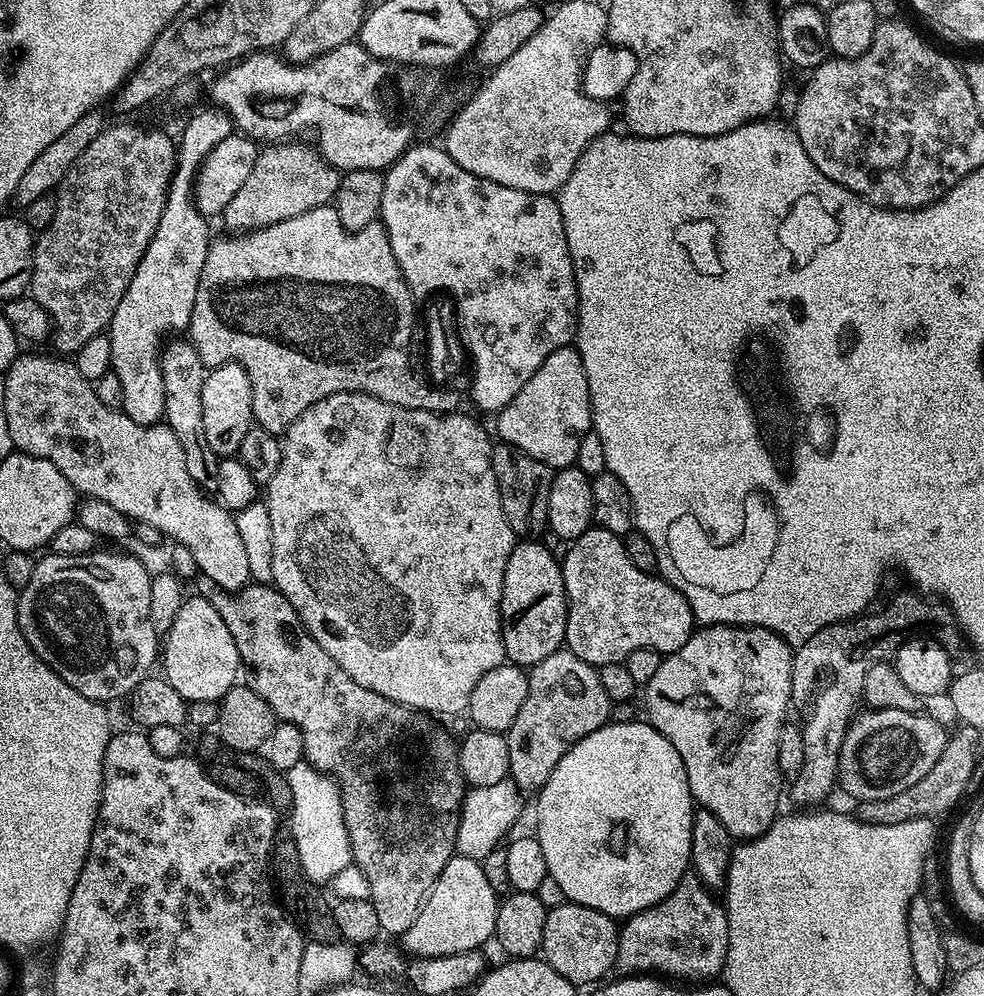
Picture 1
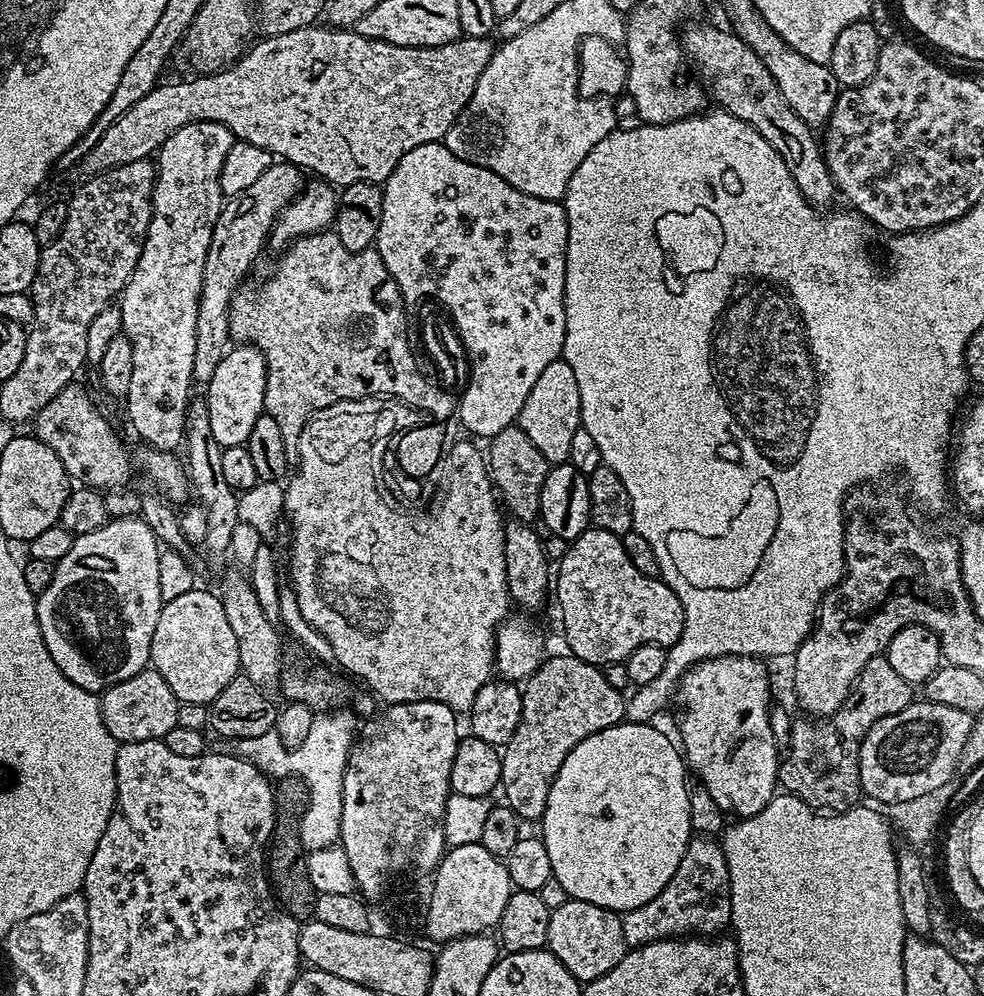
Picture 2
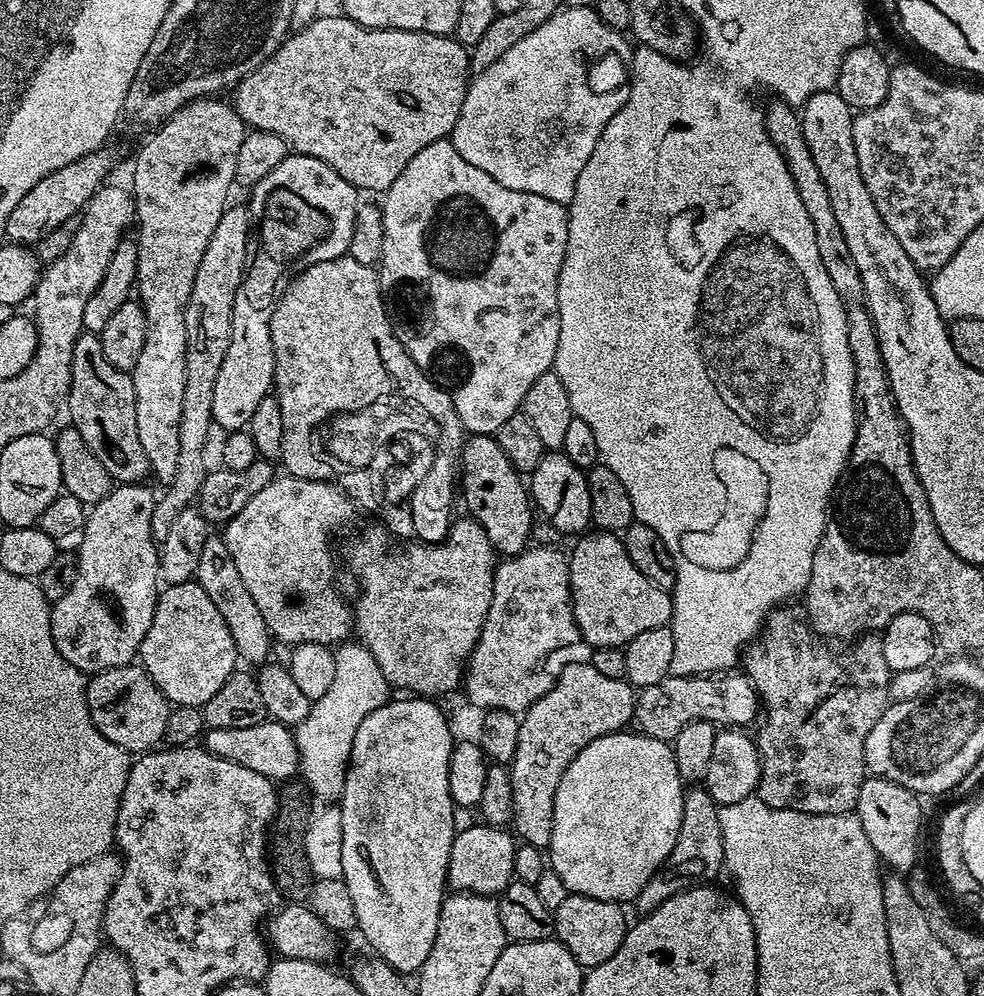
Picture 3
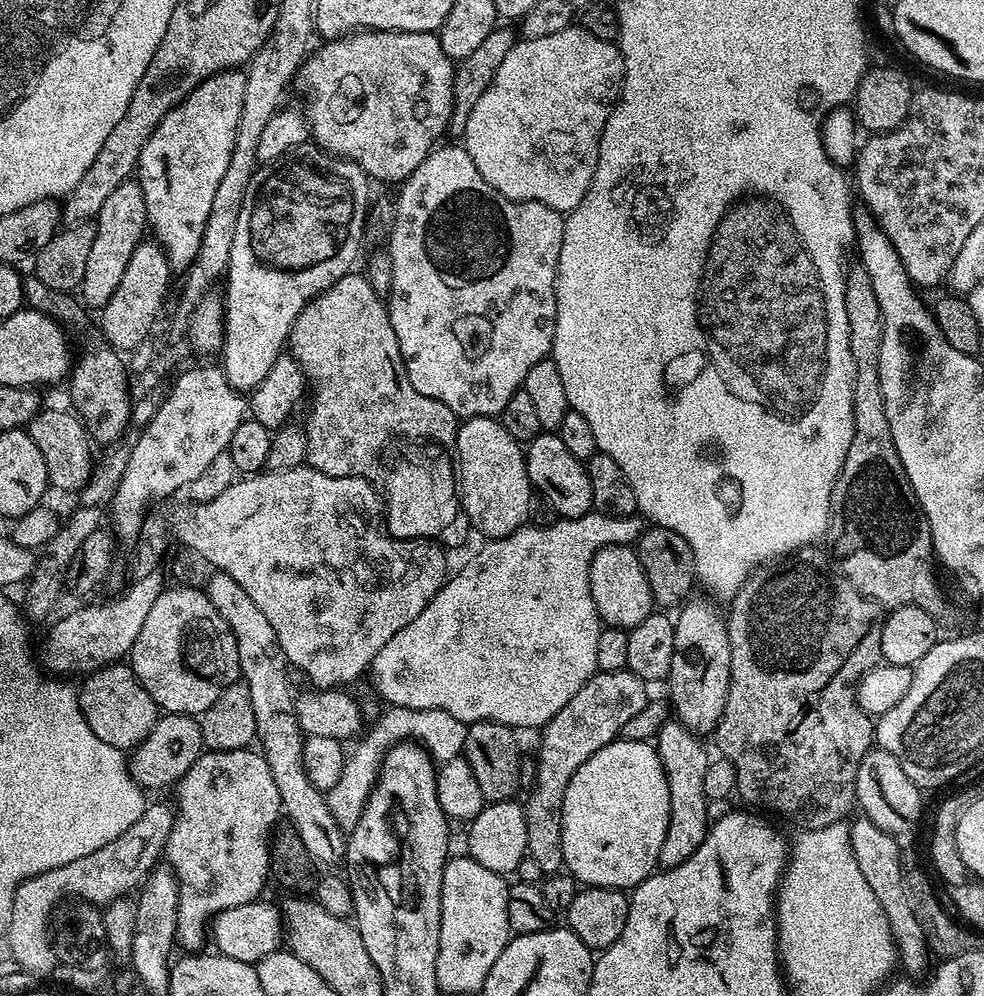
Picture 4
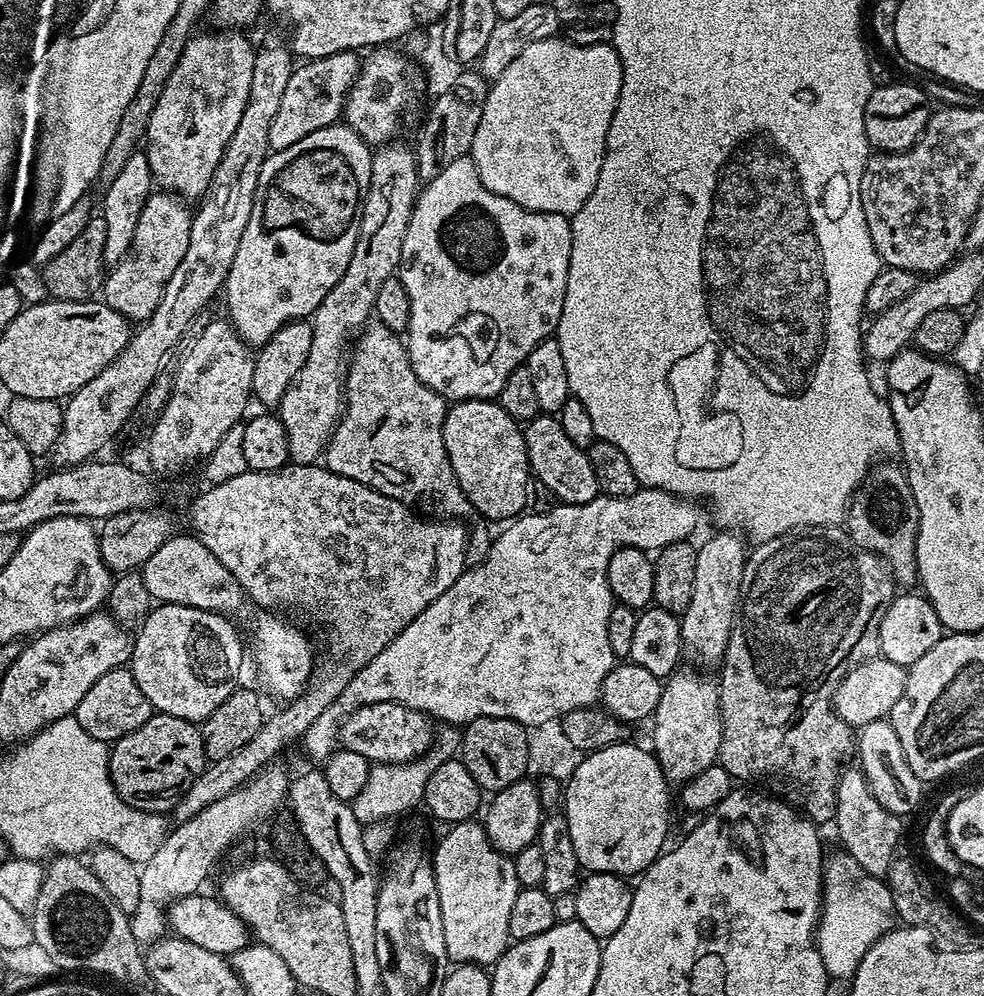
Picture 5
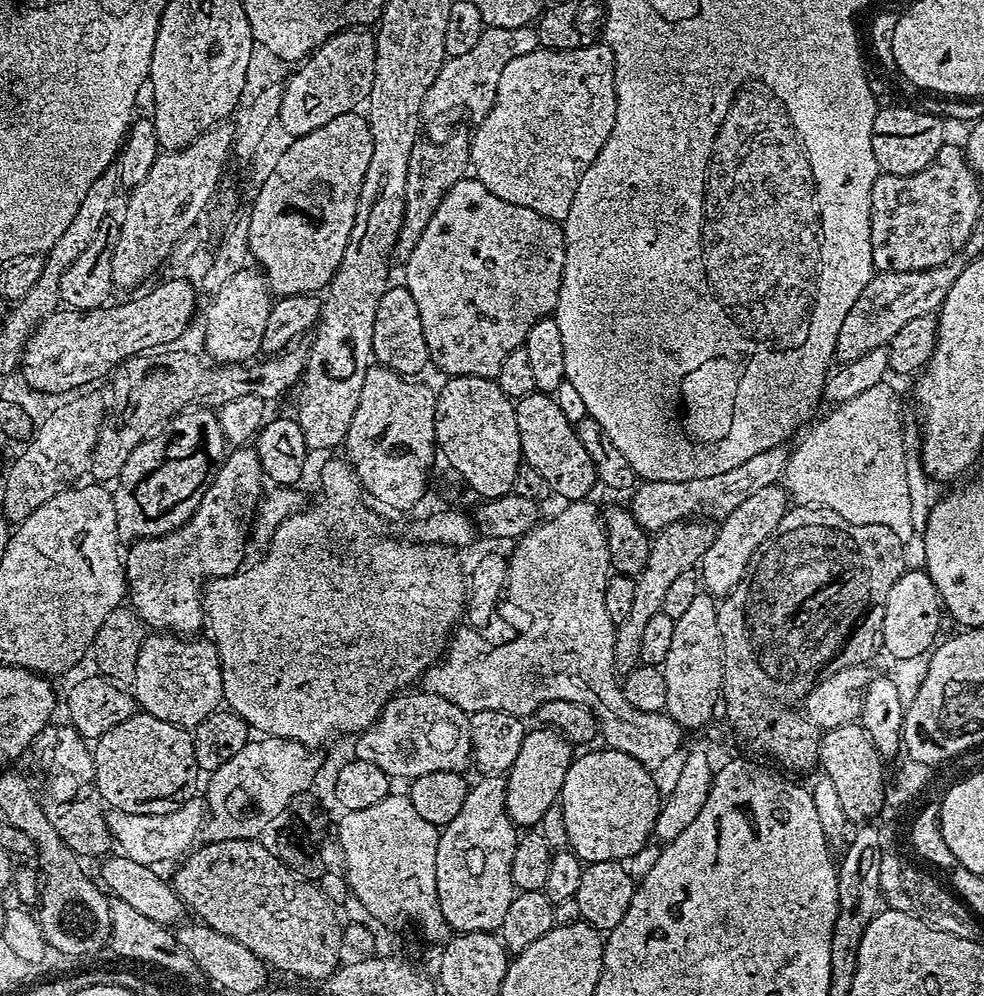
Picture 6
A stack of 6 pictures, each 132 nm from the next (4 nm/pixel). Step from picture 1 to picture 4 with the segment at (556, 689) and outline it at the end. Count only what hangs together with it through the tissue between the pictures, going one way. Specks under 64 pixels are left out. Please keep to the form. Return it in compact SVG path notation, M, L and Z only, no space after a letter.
M597 671L539 733L540 761L536 764L536 785L523 805L528 855L538 862L545 874L559 873L564 868L562 802L566 798L570 778L574 778L578 766L582 766L586 758L617 739L626 722L648 704L648 688L649 685L633 672Z

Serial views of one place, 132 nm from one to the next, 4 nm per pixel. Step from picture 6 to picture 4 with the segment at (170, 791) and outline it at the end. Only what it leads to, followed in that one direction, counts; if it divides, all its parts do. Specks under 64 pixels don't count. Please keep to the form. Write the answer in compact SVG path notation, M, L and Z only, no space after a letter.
M177 712L161 715L156 721L154 730L136 748L131 749L128 770L134 783L145 790L151 788L168 788L179 784L187 774L190 766L205 751L204 732L200 721L195 716L183 716Z

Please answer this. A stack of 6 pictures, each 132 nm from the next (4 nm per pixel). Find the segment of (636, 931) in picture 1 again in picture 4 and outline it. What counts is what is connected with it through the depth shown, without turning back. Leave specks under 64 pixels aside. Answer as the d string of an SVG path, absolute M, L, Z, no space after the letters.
M672 718L664 724L654 737L654 747L666 773L666 782L670 790L670 822L666 830L666 842L662 842L660 851L661 869L673 868L698 850L706 838L710 827L708 815L709 798L706 794L706 770L710 763L710 755L697 733L689 730L685 724Z

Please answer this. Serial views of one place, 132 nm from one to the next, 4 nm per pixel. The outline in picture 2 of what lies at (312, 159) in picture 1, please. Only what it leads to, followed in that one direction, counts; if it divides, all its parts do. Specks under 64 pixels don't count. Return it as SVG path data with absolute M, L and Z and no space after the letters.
M274 162L270 167L268 167L266 174L260 175L258 182L253 182L252 185L250 185L249 188L246 189L242 194L231 197L231 199L225 203L224 207L221 208L220 217L218 218L218 222L212 231L212 241L208 247L208 253L206 254L206 266L204 267L204 273L202 274L202 294L200 295L200 305L198 306L198 326L196 327L196 349L194 350L194 370L192 371L192 375L193 379L199 385L206 386L208 384L210 378L214 376L214 372L218 368L218 362L222 362L222 358L228 353L228 349L230 347L230 337L228 334L228 311L232 305L234 294L236 291L238 291L238 289L240 289L242 281L245 279L245 277L247 277L244 275L251 270L252 263L259 258L260 247L263 249L265 245L267 245L268 237L272 231L274 222L278 219L278 217L280 217L280 212L283 210L283 208L285 208L285 206L287 206L288 203L292 201L295 196L300 195L302 189L305 187L305 184L305 173L301 171L301 169L297 168L295 164L290 164L287 162Z

